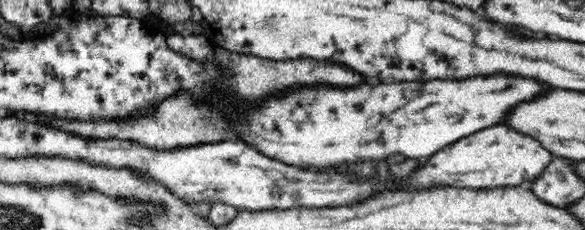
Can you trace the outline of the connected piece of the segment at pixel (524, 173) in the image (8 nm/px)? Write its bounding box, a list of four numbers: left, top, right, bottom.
[392,126,552,189]

